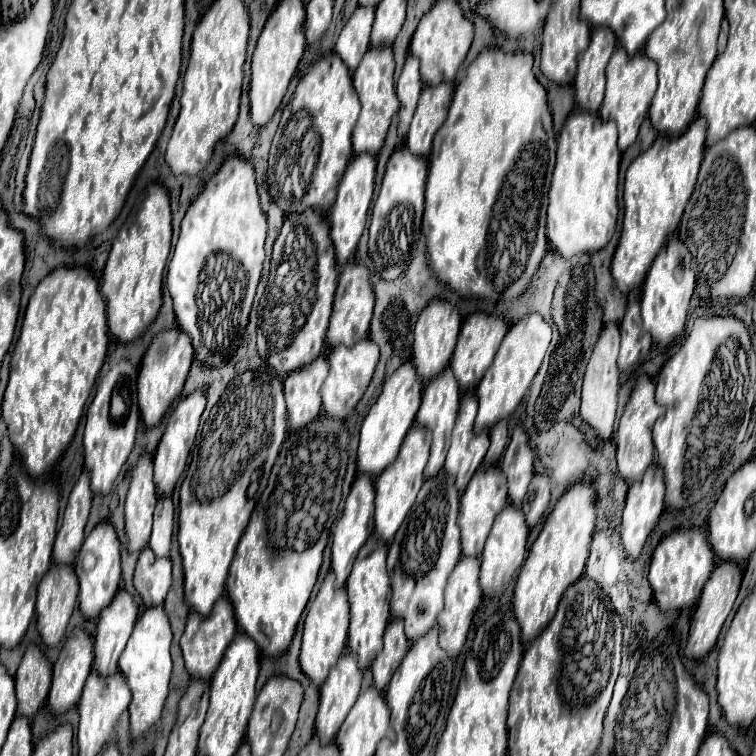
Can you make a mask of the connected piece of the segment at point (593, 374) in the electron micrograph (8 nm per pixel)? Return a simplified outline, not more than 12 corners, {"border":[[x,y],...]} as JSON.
{"border":[[605,326],[583,380],[581,418],[611,440],[619,326]]}

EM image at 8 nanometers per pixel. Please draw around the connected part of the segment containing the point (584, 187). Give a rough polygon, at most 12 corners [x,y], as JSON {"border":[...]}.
{"border":[[573,110],[557,138],[547,236],[597,252],[619,218],[617,126]]}

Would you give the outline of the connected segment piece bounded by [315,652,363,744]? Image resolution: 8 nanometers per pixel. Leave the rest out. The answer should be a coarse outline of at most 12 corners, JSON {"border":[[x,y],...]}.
{"border":[[343,654],[321,686],[315,730],[335,736],[361,690],[353,654]]}

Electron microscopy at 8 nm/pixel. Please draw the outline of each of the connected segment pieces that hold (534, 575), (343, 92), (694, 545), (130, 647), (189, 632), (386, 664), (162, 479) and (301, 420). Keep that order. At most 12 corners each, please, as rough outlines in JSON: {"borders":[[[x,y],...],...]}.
{"borders":[[[571,486],[519,572],[513,614],[525,644],[581,578],[595,490]],[[337,54],[317,60],[289,106],[313,114],[321,152],[311,208],[327,212],[353,158],[361,110]],[[703,530],[655,548],[649,582],[663,612],[695,606],[715,554]],[[147,608],[119,658],[133,692],[131,740],[161,718],[171,626]],[[223,596],[209,616],[191,612],[181,650],[193,678],[209,682],[237,630]],[[391,620],[373,662],[373,684],[385,690],[409,650],[401,620]],[[205,394],[171,412],[155,456],[159,496],[171,496],[195,442]],[[321,356],[285,378],[287,422],[301,430],[321,412],[329,374]]]}

